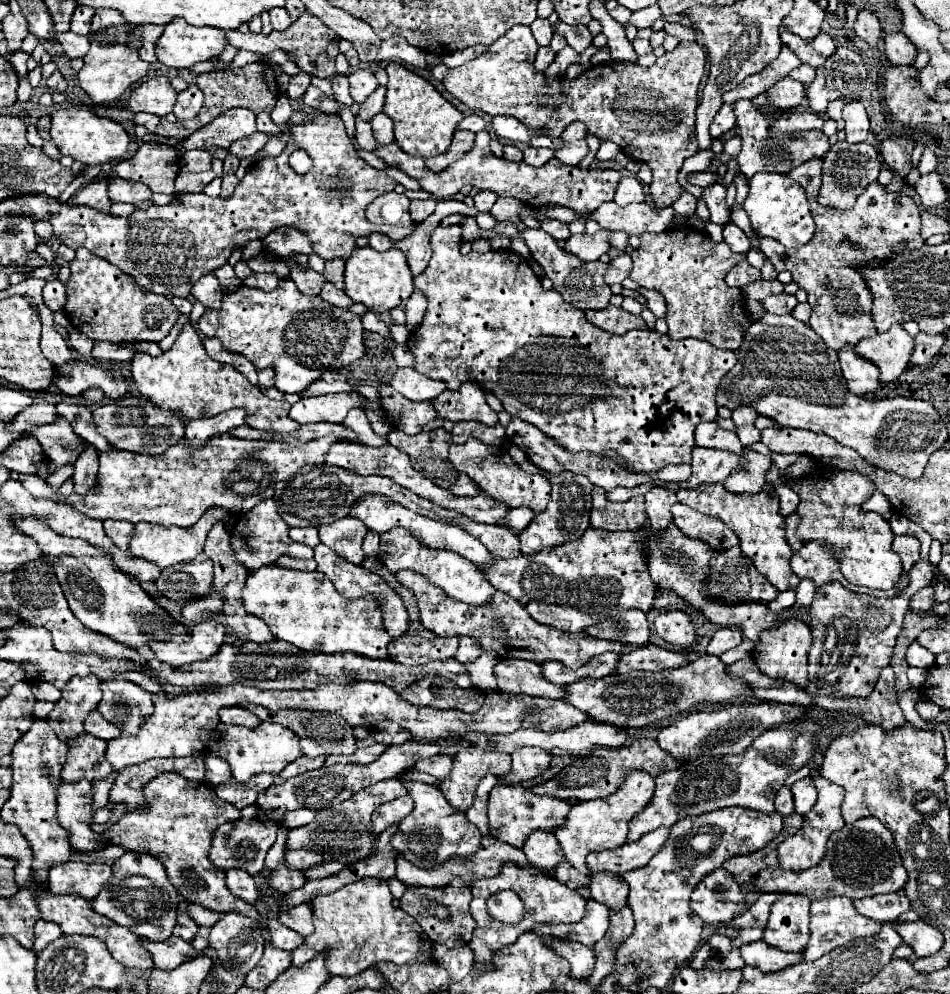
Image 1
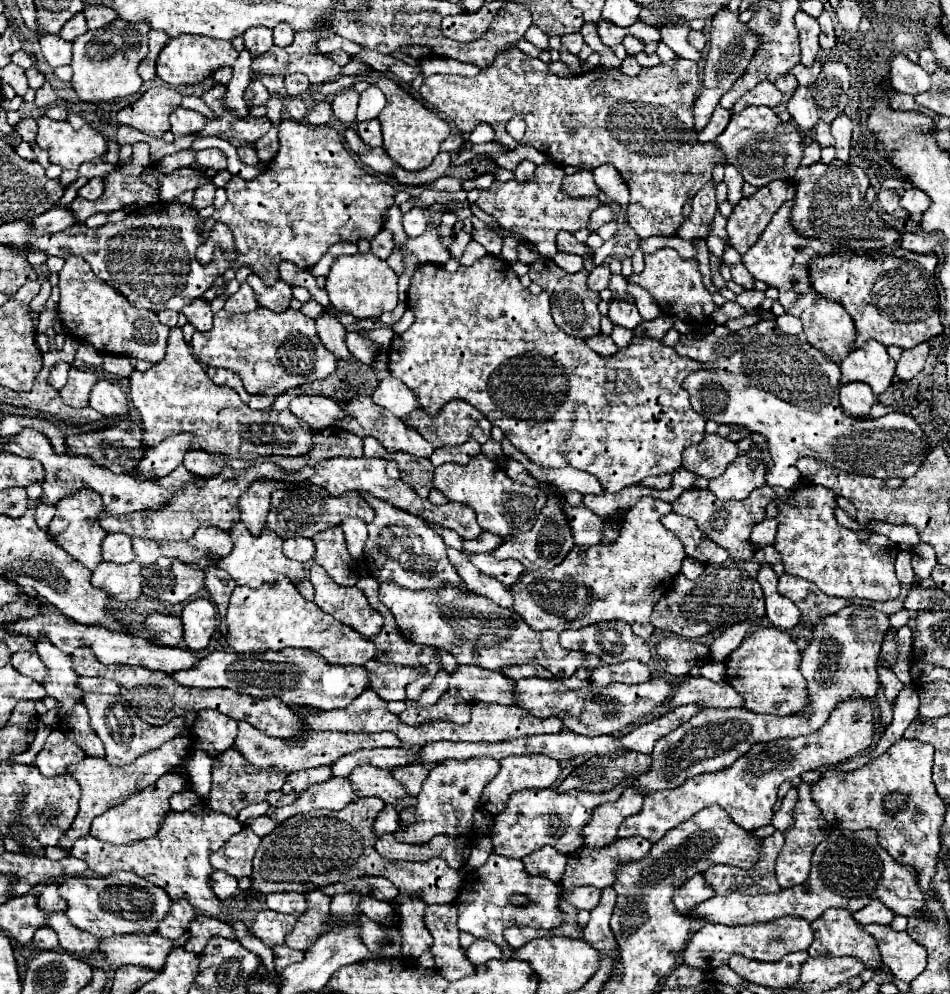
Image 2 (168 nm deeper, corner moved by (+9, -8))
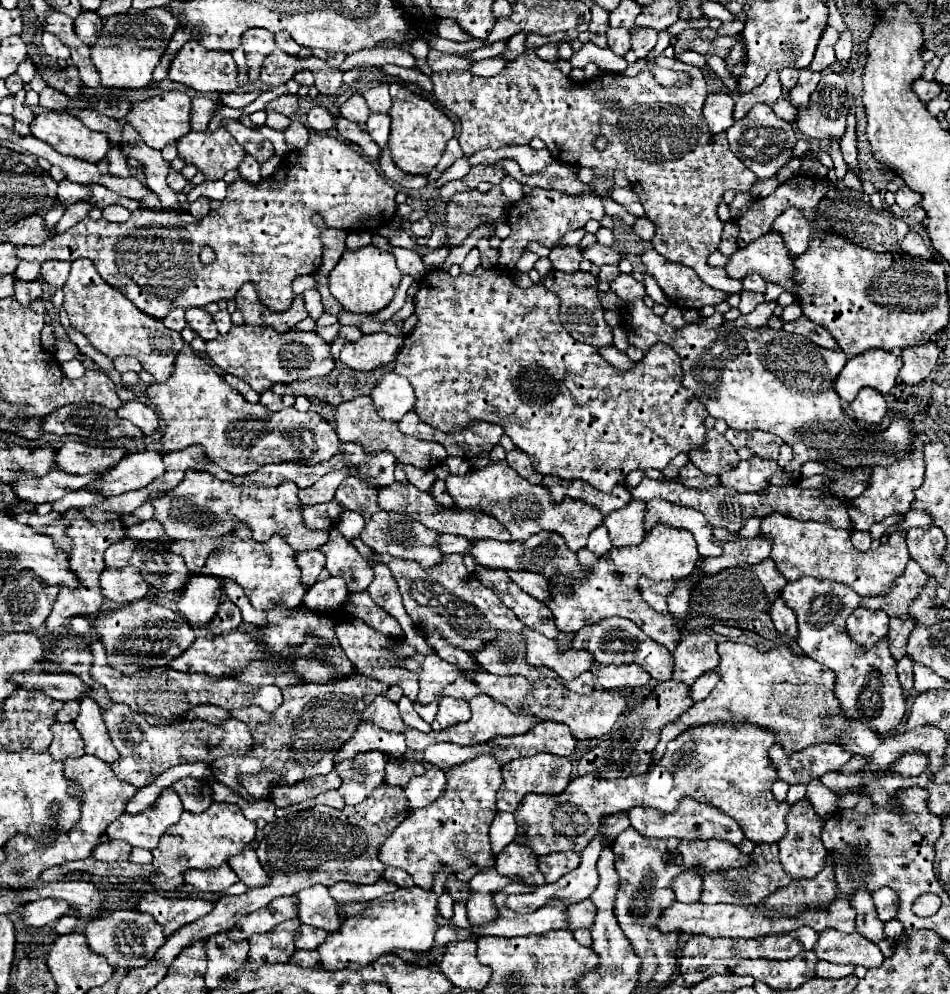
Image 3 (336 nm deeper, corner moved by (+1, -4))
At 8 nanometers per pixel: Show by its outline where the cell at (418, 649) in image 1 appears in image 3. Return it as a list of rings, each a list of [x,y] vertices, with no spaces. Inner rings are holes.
[[[356,674],[338,682],[326,684],[298,684],[292,688],[284,688],[284,702],[274,714],[266,714],[258,706],[240,708],[230,712],[234,718],[242,720],[254,738],[252,748],[246,756],[228,754],[212,762],[214,778],[236,790],[244,800],[254,802],[246,788],[240,784],[240,774],[260,774],[264,770],[272,770],[280,776],[274,786],[280,784],[296,784],[300,780],[312,776],[324,776],[334,768],[334,752],[340,750],[340,744],[352,736],[356,726],[360,724],[360,712],[376,698],[386,696],[388,700],[398,702],[404,692],[398,686],[390,686],[372,676]]]

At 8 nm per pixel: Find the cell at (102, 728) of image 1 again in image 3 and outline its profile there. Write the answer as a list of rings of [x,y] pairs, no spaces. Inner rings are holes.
[[[92,698],[80,700],[80,714],[78,714],[74,726],[78,728],[78,732],[84,740],[86,754],[98,756],[100,760],[104,760],[108,764],[118,760],[118,752],[112,746],[112,740],[110,740],[108,730],[102,722],[100,706],[98,706],[96,700],[92,700]]]

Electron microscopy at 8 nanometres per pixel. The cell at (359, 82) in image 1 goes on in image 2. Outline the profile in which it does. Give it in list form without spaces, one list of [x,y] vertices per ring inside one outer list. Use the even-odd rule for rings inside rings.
[[[348,88],[344,92],[340,92],[338,96],[334,96],[332,100],[332,112],[334,116],[344,122],[344,124],[352,124],[356,122],[356,108],[358,108],[358,92]]]

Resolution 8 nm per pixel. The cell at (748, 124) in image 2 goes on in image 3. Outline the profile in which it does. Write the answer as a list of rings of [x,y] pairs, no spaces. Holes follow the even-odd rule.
[[[756,104],[744,118],[736,120],[734,126],[726,130],[726,134],[732,152],[740,156],[740,160],[756,174],[758,180],[772,178],[786,162],[790,162],[794,158],[792,148],[798,140],[792,122],[778,118],[768,104]]]

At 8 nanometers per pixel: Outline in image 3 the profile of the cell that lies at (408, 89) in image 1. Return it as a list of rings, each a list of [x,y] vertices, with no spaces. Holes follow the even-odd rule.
[[[390,82],[390,96],[392,96],[392,132],[388,140],[388,148],[392,152],[394,164],[410,174],[430,174],[444,148],[446,142],[454,136],[454,122],[448,118],[436,104],[428,98],[404,88],[402,82]]]

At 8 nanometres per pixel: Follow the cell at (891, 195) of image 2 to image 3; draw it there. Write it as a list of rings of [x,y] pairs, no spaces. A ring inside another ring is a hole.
[[[894,204],[894,206],[890,206],[890,210],[892,210],[894,216],[898,216],[898,218],[912,218],[912,220],[916,220],[916,222],[922,222],[926,217],[926,212],[920,208],[920,206],[914,206],[914,208],[910,208],[910,210],[902,210],[898,204]]]

